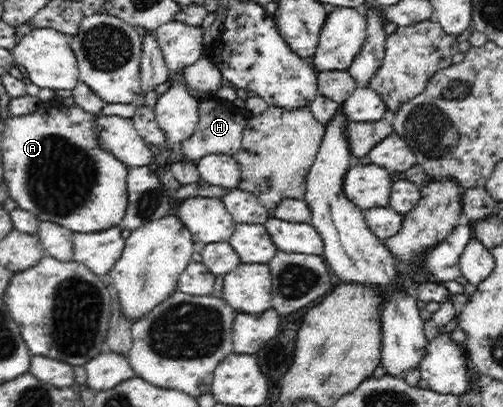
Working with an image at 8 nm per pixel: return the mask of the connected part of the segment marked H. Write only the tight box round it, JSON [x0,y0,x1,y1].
[179,99,249,163]

